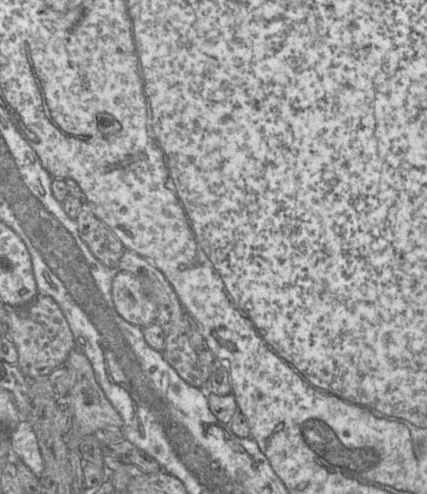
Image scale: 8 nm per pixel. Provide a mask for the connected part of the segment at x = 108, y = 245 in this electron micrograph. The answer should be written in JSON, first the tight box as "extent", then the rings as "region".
{"extent":[75,202,125,269],"region":[[[83,202],[75,220],[78,234],[91,253],[105,266],[117,269],[125,248],[114,233],[96,217],[89,203]]]}

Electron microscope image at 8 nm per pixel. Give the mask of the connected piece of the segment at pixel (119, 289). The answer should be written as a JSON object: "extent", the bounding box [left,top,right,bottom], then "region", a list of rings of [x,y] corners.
{"extent":[112,271,157,328],"region":[[[117,271],[112,283],[112,299],[118,314],[130,324],[144,328],[157,323],[157,305],[131,273]]]}

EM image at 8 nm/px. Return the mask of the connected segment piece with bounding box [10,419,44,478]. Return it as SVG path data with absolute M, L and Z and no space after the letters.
M21 419L10 432L12 457L21 460L39 478L44 471L44 460L32 426Z

